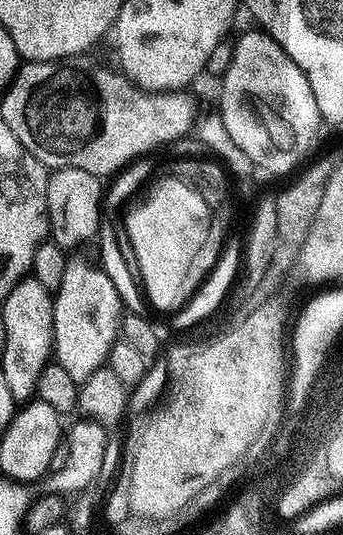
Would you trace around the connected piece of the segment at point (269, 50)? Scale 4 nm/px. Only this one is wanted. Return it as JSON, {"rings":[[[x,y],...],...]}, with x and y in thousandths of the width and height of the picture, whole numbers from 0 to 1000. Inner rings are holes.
{"rings":[[[758,54],[735,56],[688,67],[673,121],[641,150],[638,213],[650,234],[662,234],[662,249],[673,249],[673,264],[720,286],[741,314],[831,327],[910,279],[942,224],[883,129],[837,107],[787,65]]]}

